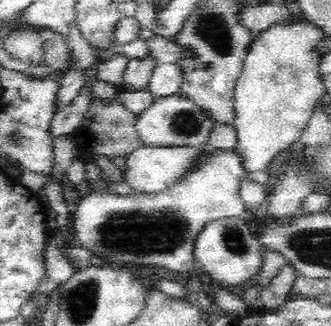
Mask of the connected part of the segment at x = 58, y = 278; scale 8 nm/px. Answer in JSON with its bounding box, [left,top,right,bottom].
[38,235,77,294]

